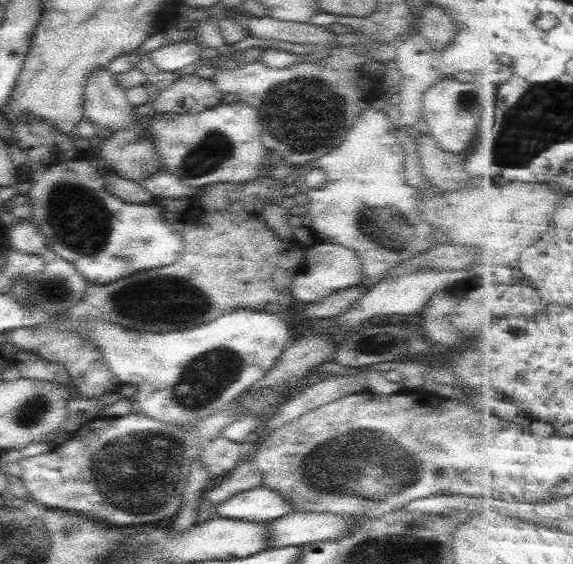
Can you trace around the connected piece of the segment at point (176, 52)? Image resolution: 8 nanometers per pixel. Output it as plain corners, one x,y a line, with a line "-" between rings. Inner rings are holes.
199,39
181,40
161,46
149,52
147,57
160,71
178,71
190,63
199,60
200,50
203,49

